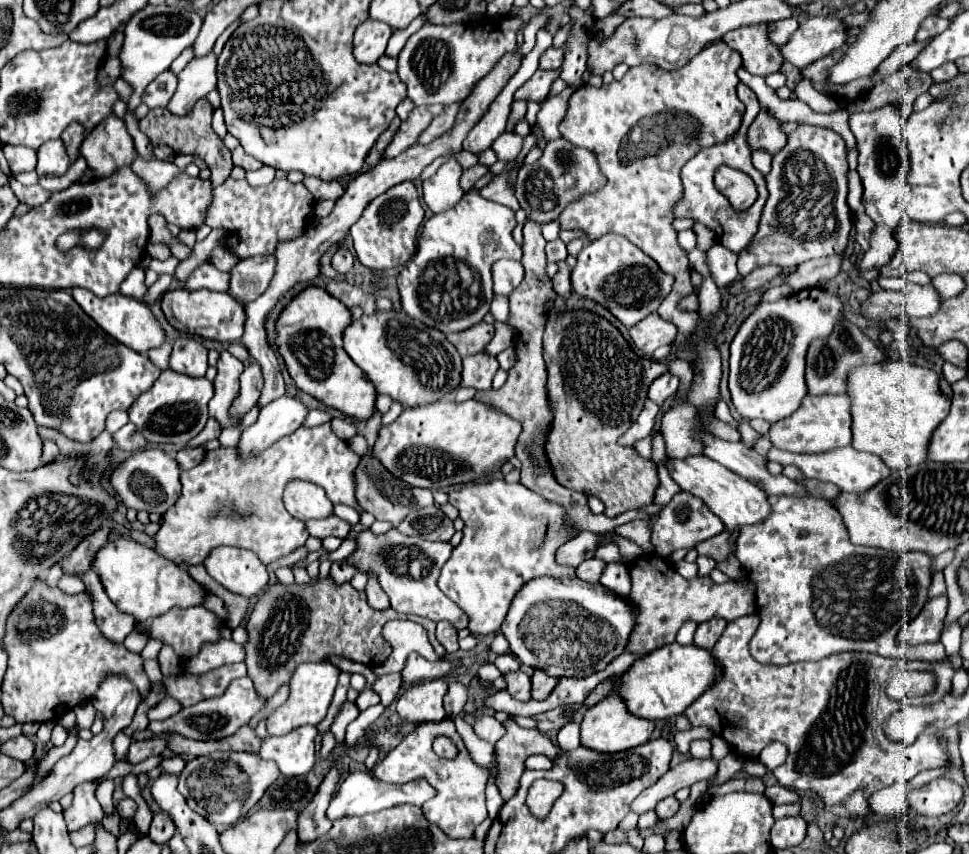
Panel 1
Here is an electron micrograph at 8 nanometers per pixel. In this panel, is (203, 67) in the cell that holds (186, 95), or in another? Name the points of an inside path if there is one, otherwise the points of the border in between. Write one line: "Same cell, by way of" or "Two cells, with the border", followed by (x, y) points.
Same cell, by way of (188, 80)

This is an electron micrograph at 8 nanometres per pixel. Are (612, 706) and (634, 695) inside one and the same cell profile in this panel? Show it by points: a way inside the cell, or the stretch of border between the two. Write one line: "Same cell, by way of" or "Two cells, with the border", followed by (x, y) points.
Two cells, with the border (612, 696), (621, 696), (626, 701), (629, 711), (633, 713), (634, 716), (643, 717), (643, 719), (648, 719), (656, 722)

